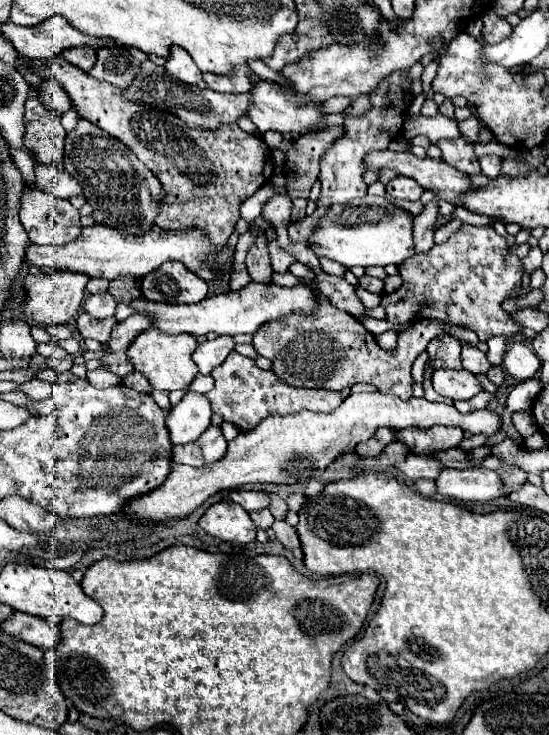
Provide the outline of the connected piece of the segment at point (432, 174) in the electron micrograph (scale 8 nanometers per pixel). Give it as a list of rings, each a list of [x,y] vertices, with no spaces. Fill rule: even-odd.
[[[380,150],[380,152],[370,152],[366,156],[366,170],[382,170],[382,168],[390,168],[394,172],[398,172],[400,176],[408,176],[414,178],[422,188],[426,190],[434,190],[438,194],[438,198],[448,200],[450,204],[460,204],[460,196],[472,188],[470,180],[466,174],[458,172],[456,168],[448,166],[444,160],[432,160],[432,158],[416,158],[412,152],[392,152],[392,150]]]

